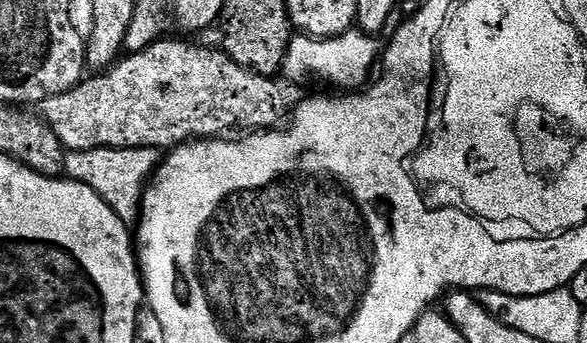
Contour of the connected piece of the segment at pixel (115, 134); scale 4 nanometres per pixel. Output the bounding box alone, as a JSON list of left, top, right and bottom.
[40,40,288,151]

